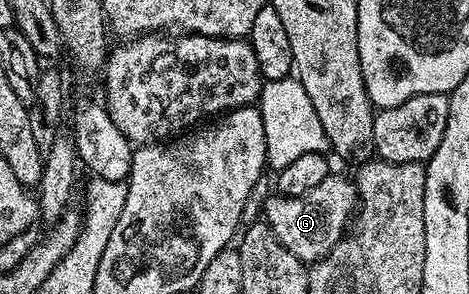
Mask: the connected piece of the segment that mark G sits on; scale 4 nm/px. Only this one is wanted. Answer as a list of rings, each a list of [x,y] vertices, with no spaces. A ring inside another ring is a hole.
[[[330,173],[305,197],[270,194],[264,203],[263,217],[287,251],[305,263],[314,263],[327,256],[334,245],[344,238],[357,208],[356,184],[350,178]]]

